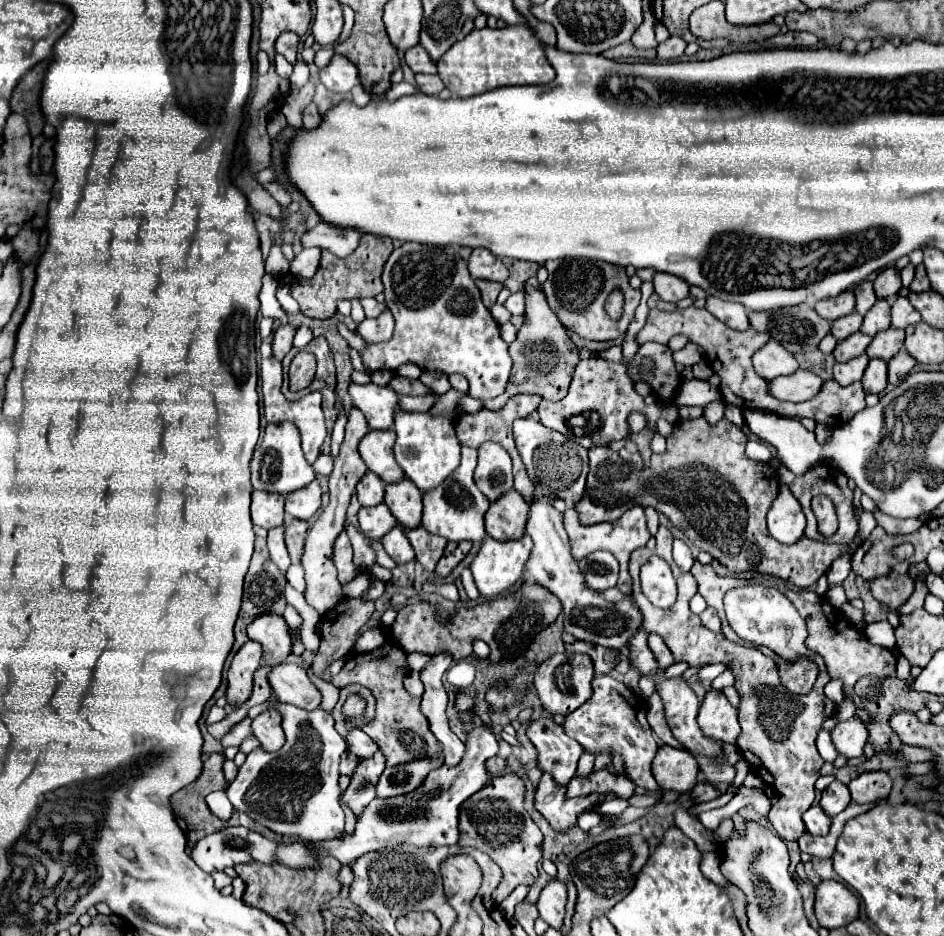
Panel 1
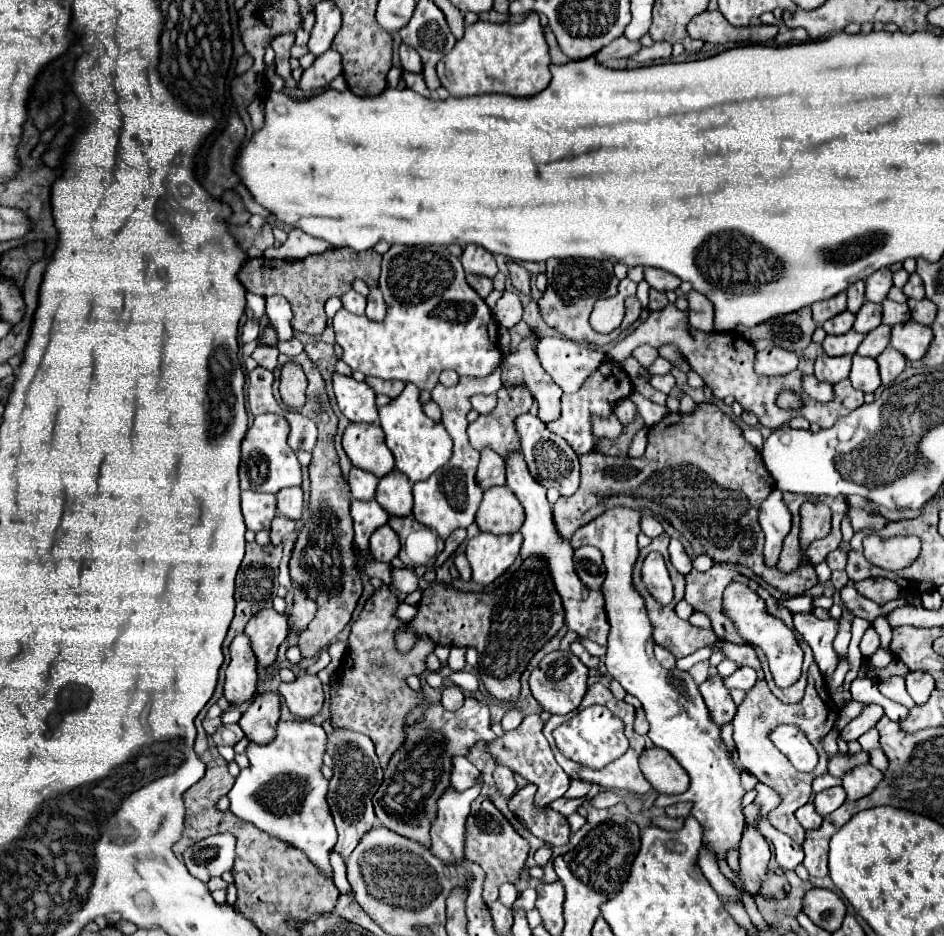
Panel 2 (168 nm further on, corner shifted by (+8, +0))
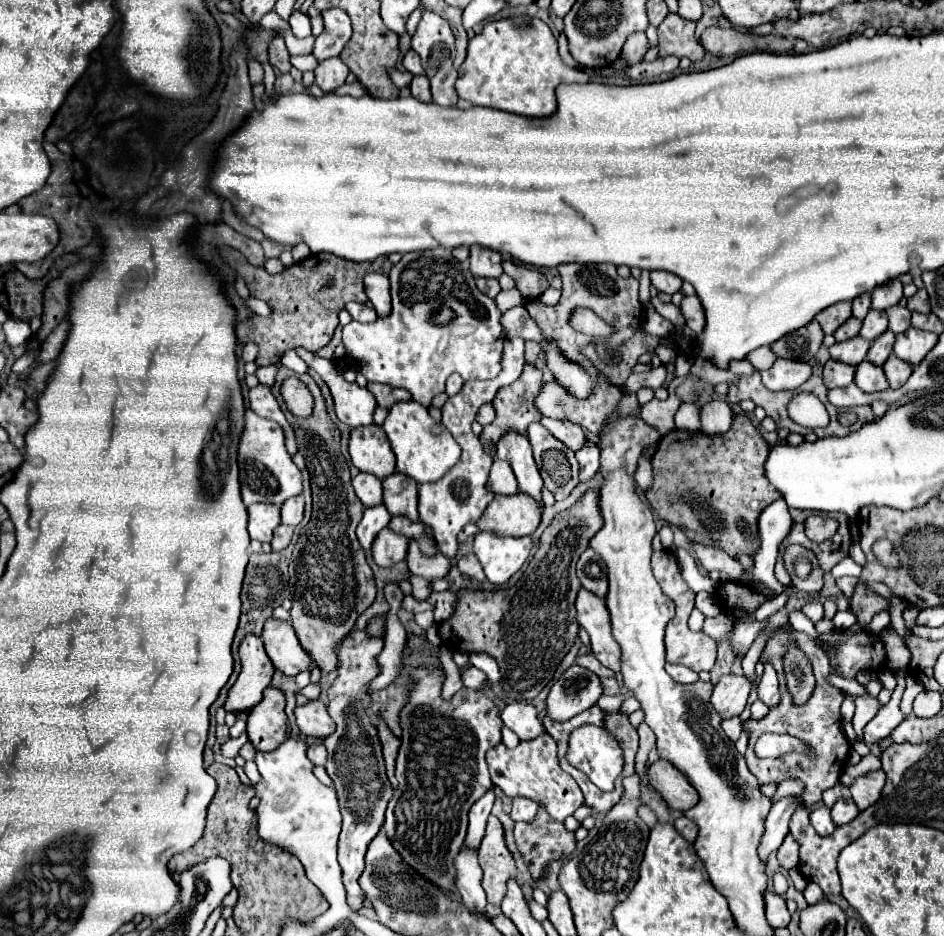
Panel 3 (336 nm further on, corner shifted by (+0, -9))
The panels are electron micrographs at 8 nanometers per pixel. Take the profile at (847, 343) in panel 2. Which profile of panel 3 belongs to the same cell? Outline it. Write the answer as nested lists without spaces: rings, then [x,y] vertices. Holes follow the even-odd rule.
[[[852,337],[848,341],[834,343],[830,347],[830,355],[832,355],[832,359],[836,359],[840,363],[858,365],[858,363],[862,363],[866,359],[868,349],[870,349],[870,341],[866,341],[862,337]]]

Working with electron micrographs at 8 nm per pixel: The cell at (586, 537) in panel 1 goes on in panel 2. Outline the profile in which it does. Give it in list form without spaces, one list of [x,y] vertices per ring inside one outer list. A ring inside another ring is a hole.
[[[614,508],[608,510],[608,514],[602,514],[586,526],[578,528],[570,544],[574,550],[586,544],[596,546],[604,556],[606,580],[602,584],[602,592],[606,598],[606,614],[610,620],[606,652],[608,674],[618,680],[628,694],[634,694],[642,702],[642,708],[650,722],[650,740],[658,748],[668,750],[692,780],[690,788],[684,794],[659,794],[654,804],[670,806],[676,802],[694,802],[692,816],[698,818],[698,822],[704,826],[702,842],[712,848],[716,856],[726,856],[728,848],[738,846],[744,830],[744,814],[740,804],[744,788],[740,786],[740,772],[732,766],[732,756],[720,738],[720,728],[712,724],[708,708],[690,674],[680,670],[664,670],[654,658],[652,626],[646,614],[644,598],[632,586],[632,566],[638,558],[638,532],[640,512],[630,508]]]

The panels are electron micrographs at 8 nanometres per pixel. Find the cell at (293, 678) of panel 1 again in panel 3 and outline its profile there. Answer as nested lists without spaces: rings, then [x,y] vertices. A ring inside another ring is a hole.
[[[310,701],[308,705],[296,707],[296,721],[298,727],[304,735],[308,737],[318,737],[318,739],[326,739],[328,735],[332,735],[336,731],[336,723],[332,721],[332,717],[326,711],[326,705],[322,701]]]

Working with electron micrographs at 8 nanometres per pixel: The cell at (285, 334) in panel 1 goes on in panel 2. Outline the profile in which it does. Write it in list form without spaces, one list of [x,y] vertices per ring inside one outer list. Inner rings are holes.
[[[260,344],[260,346],[254,350],[252,358],[254,358],[258,364],[262,364],[264,368],[274,370],[274,368],[276,368],[276,362],[278,362],[278,348],[276,348],[276,346],[262,346],[262,344]]]

